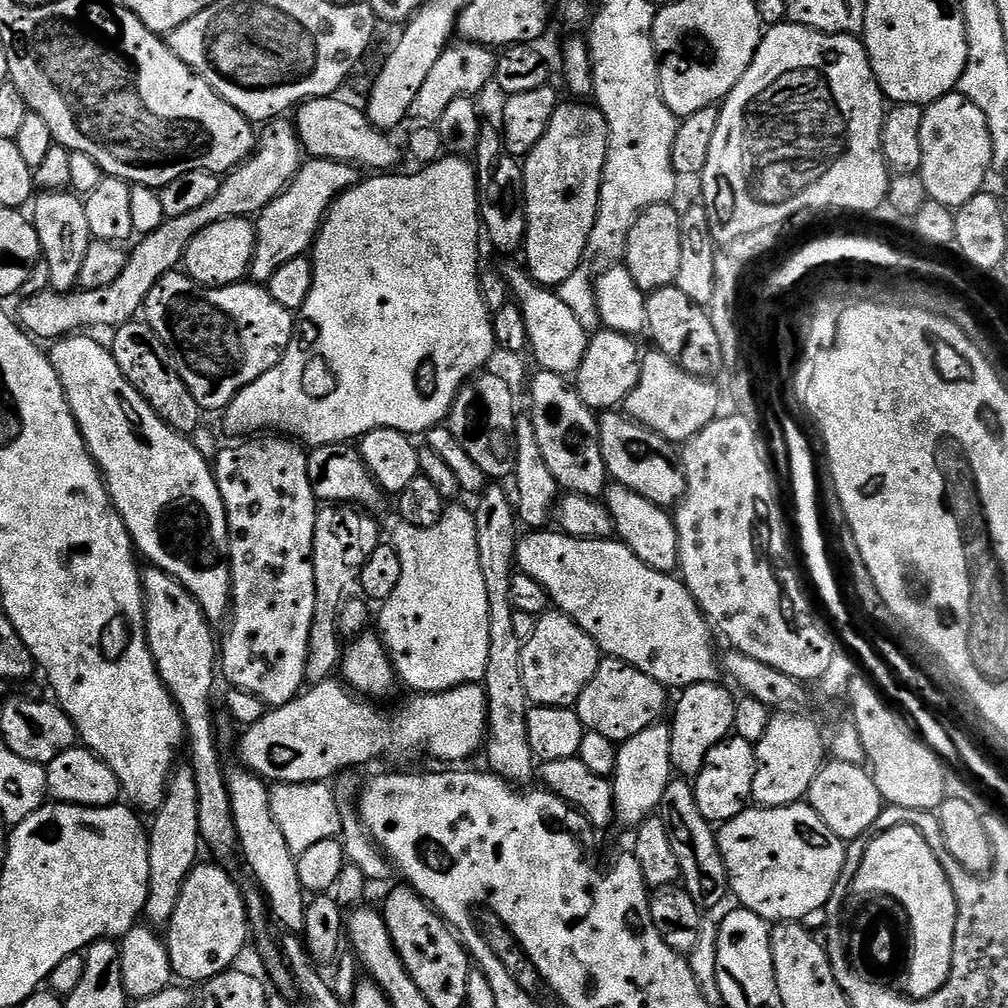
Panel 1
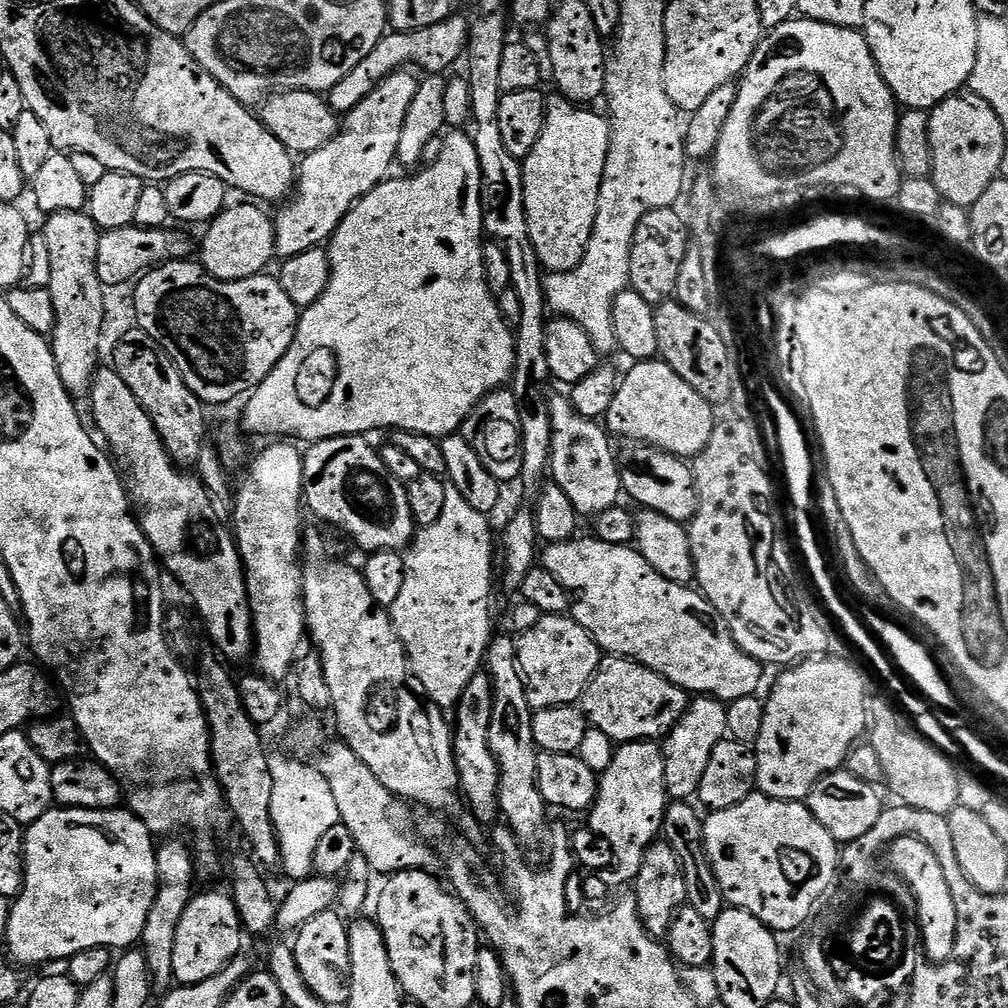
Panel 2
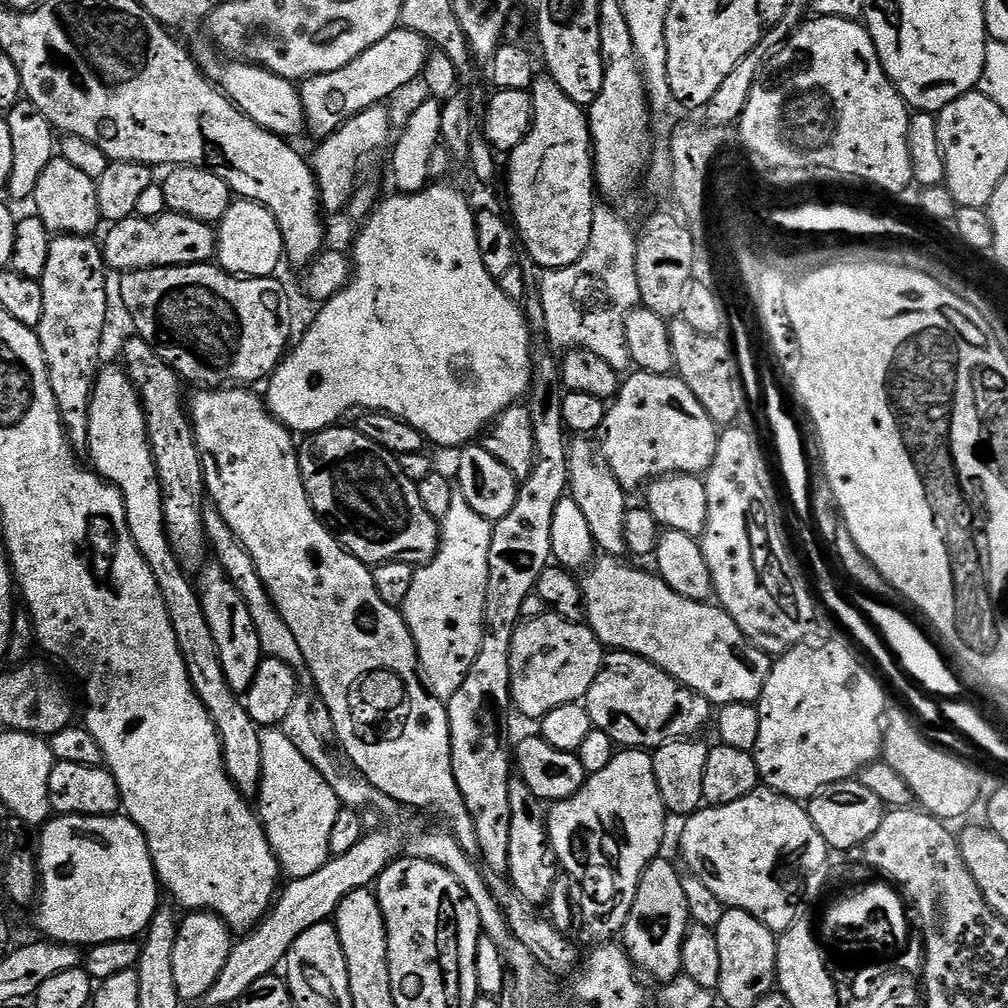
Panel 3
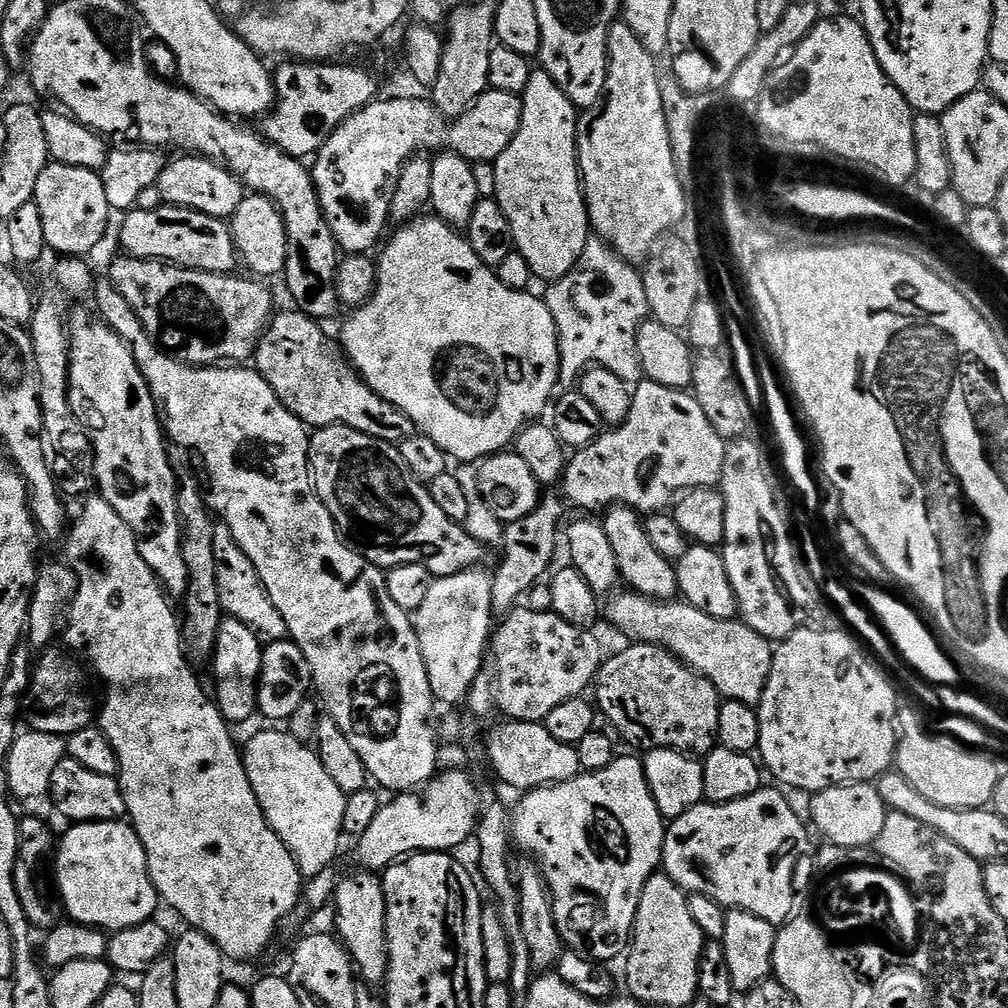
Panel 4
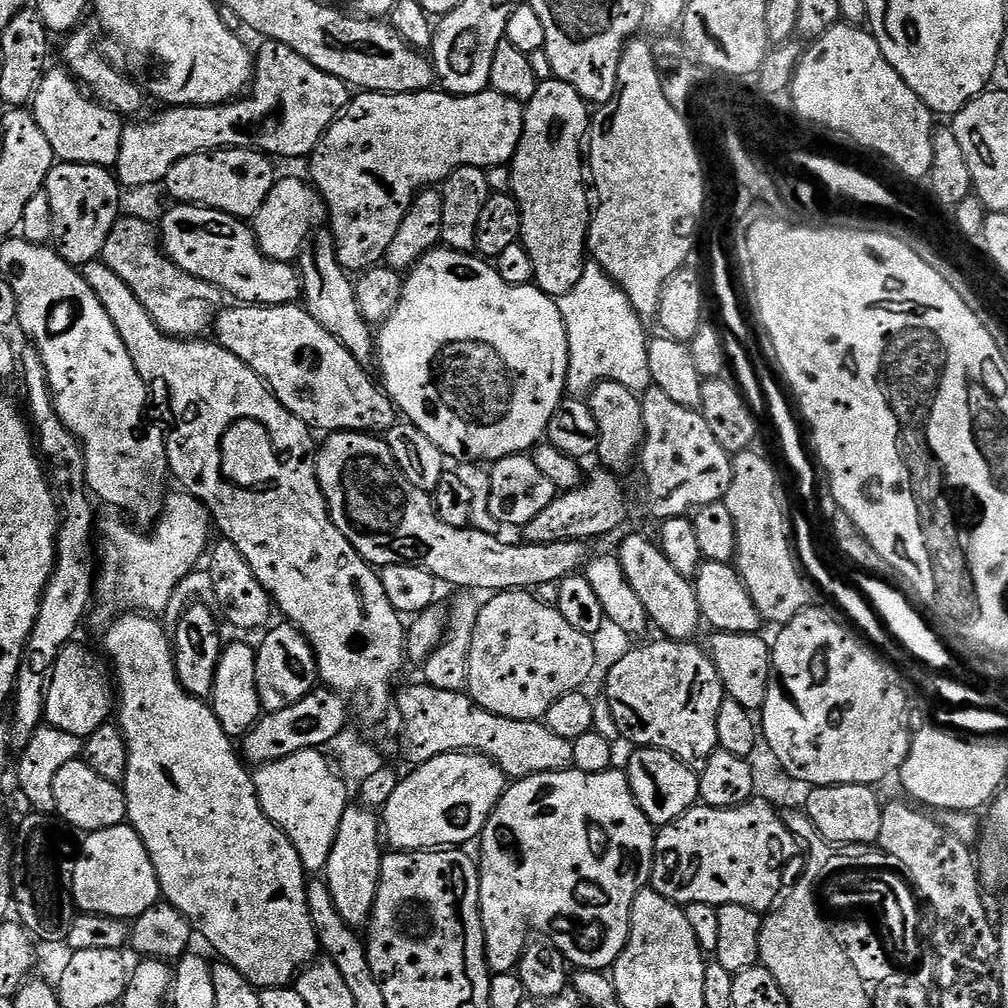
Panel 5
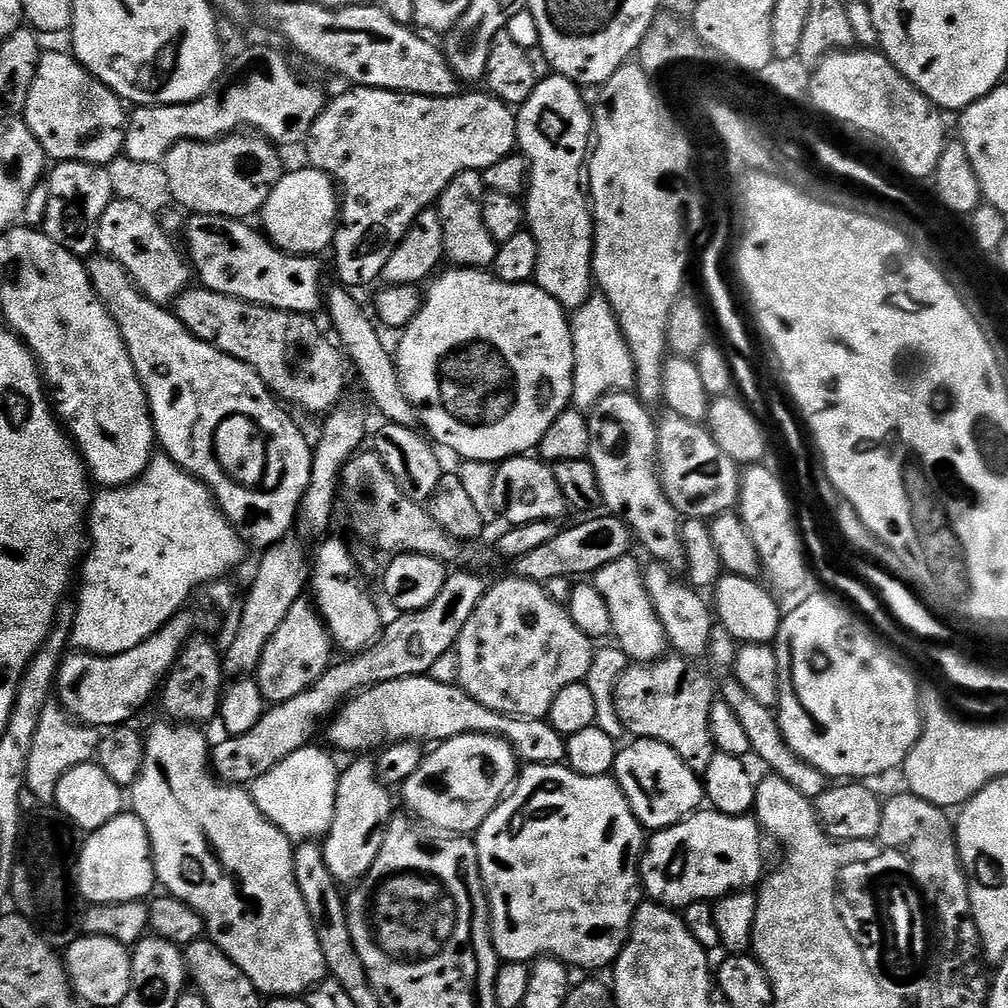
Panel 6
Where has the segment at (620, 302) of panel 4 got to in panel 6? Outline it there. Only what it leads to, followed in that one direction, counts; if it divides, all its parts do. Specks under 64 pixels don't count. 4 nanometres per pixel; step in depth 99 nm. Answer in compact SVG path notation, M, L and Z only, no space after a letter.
M591 296L583 306L571 313L570 323L576 359L572 404L575 411L588 414L606 394L632 392L636 387L636 367L618 318L605 296Z

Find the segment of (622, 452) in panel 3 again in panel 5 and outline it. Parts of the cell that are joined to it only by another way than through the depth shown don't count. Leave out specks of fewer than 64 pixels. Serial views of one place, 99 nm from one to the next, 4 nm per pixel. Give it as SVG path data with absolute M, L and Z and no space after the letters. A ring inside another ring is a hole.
M658 387L643 393L644 443L638 457L638 468L648 487L648 504L661 521L688 516L697 508L721 503L727 497L732 481L733 457L714 438L706 418L695 408L687 408ZM599 470L592 477L585 479L574 490L562 492L557 495L556 499L538 514L531 522L523 525L523 539L529 544L549 544L559 540L583 540L591 541L591 536L608 536L615 528L620 528L624 524L624 488L620 485L621 477L611 470Z

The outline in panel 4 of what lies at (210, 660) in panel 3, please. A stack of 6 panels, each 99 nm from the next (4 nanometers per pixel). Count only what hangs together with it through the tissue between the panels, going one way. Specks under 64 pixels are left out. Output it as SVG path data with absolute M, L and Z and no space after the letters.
M84 312L74 316L70 320L70 406L88 431L96 451L96 486L99 495L107 504L114 506L118 518L122 518L122 522L126 522L137 537L149 536L148 541L140 544L146 566L150 566L169 597L183 598L188 592L188 567L182 551L178 479L172 469L172 460L168 457L169 445L157 402L124 339L103 322L91 324Z

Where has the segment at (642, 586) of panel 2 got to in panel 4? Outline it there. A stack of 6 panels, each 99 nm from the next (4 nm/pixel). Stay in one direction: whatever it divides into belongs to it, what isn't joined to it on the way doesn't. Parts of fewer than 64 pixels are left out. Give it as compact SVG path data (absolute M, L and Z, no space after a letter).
M631 590L625 591L625 596L620 596L612 605L607 605L606 608L606 620L609 620L618 631L624 636L629 636L627 639L632 642L639 642L642 644L656 644L659 648L667 648L669 652L673 652L676 657L678 657L681 662L688 665L688 667L693 668L698 674L702 674L707 678L711 684L721 694L721 697L727 698L729 700L737 700L743 704L751 704L753 706L759 705L762 694L764 693L764 687L766 682L770 678L770 670L772 669L772 654L774 651L773 645L767 640L762 634L758 634L754 630L750 630L750 626L746 623L741 622L739 619L734 620L719 620L718 618L710 618L710 614L702 614L702 610L698 610L694 606L690 606L686 602L661 602L652 599L651 596L641 596Z

